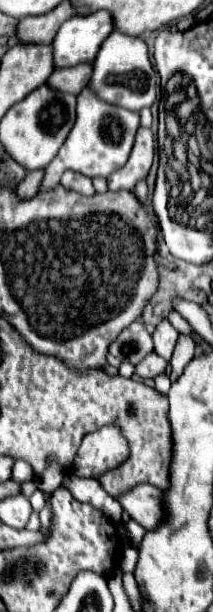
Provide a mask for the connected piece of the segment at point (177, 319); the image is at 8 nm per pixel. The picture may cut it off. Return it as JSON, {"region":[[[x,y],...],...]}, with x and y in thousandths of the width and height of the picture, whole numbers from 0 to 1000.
{"region":[[[808,508],[808,515],[798,515],[789,521],[798,521],[798,528],[826,534],[826,541],[836,541],[836,544],[854,544],[854,547],[892,547],[892,551],[901,551],[901,534],[883,531],[883,525],[873,525],[845,511]]]}

